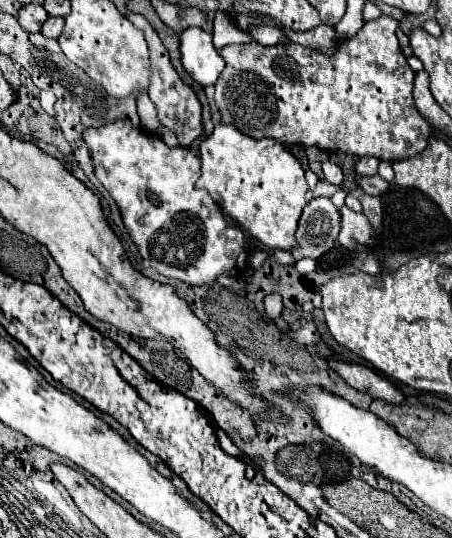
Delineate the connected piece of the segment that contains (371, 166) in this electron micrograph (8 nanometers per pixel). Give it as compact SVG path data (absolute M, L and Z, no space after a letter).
M361 157L355 171L359 175L375 175L377 173L377 165L379 165L379 159L377 157Z

